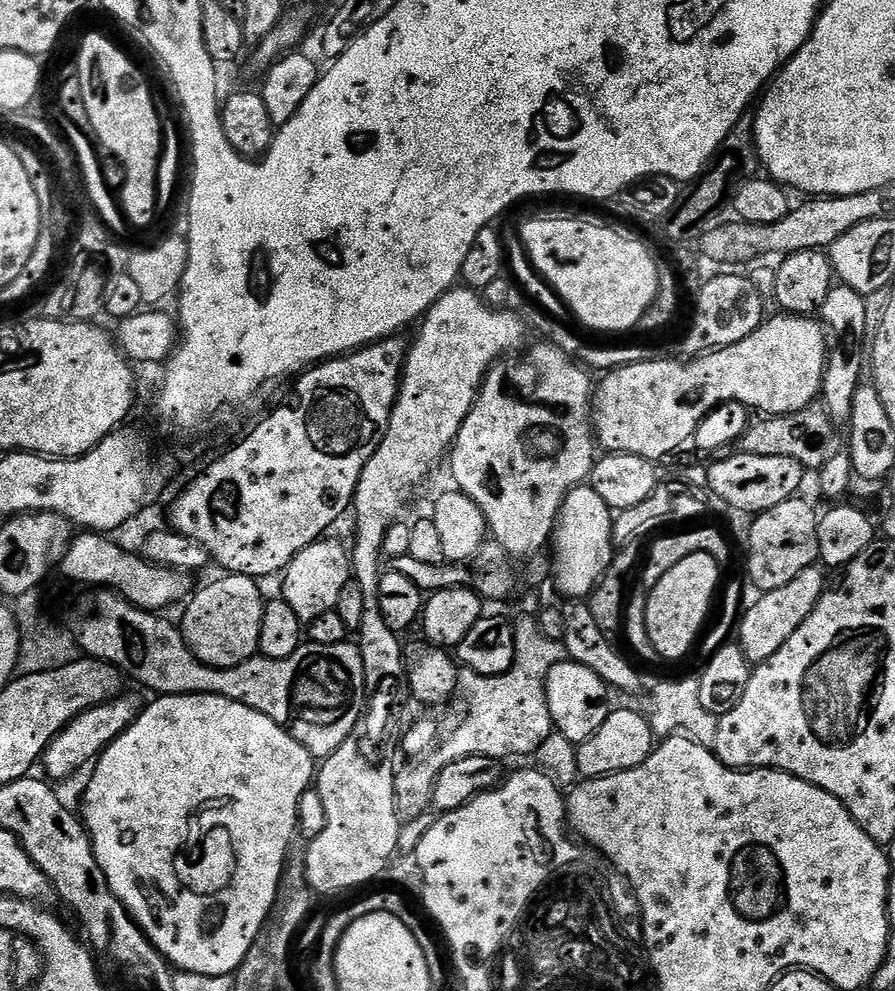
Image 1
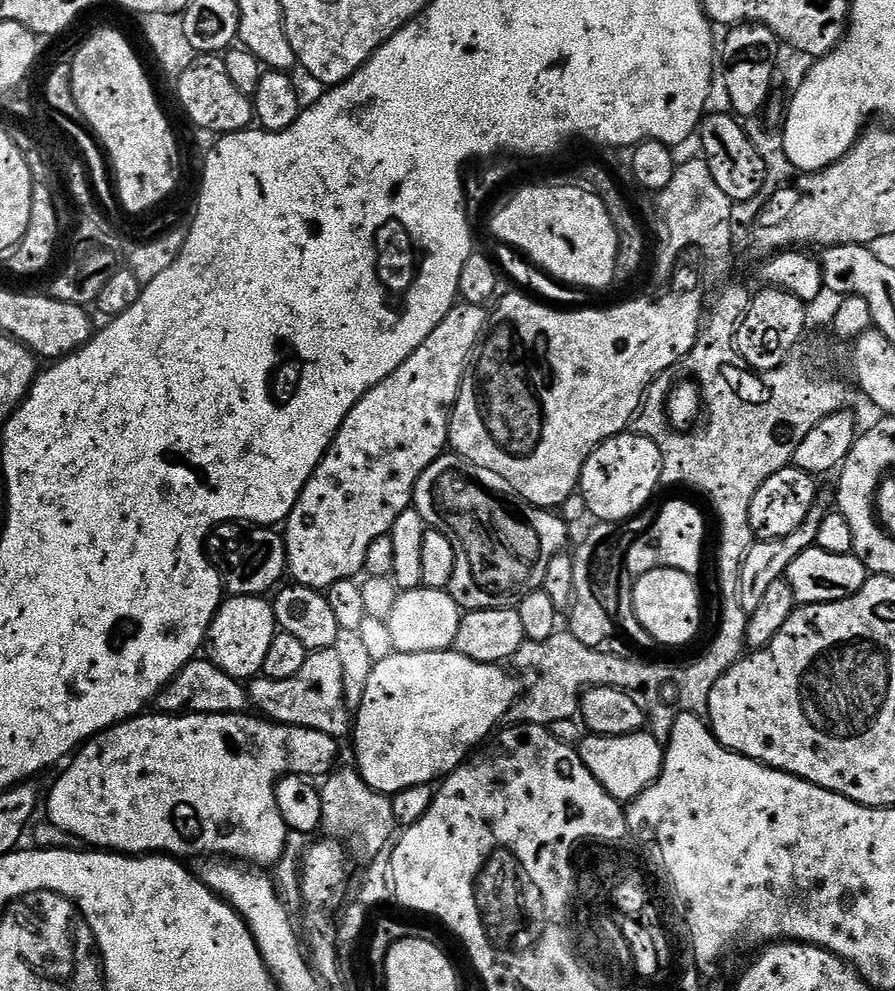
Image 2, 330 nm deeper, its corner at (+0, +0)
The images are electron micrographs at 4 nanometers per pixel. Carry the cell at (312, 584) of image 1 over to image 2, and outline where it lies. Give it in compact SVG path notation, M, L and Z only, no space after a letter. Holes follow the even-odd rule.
M457 303L450 314L442 318L434 334L430 334L430 338L426 338L426 342L422 342L422 346L418 346L418 350L414 350L414 354L410 354L390 378L378 382L378 386L371 388L353 406L350 414L346 414L322 462L318 462L314 474L306 482L294 510L287 513L282 535L288 555L288 572L295 583L329 590L351 576L361 575L370 542L389 535L398 514L413 507L418 478L438 457L445 455L449 447L450 413L456 405L468 362L488 324L489 315L490 312L479 304Z

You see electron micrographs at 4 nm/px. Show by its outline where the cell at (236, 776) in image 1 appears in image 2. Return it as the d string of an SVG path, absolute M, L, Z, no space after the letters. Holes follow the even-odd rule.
M141 714L123 724L116 724L98 736L92 737L71 757L68 769L56 780L52 793L47 793L47 819L62 831L84 840L85 845L96 850L118 852L126 856L147 856L163 854L173 858L196 856L195 858L231 858L257 866L275 866L283 856L283 850L290 833L282 814L278 810L276 784L284 776L307 776L324 778L337 767L336 755L340 748L337 737L322 734L318 730L299 728L293 724L277 724L256 714Z

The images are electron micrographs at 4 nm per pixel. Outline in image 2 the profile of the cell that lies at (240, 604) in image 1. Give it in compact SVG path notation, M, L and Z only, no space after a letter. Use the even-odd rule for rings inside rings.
M228 596L210 622L206 637L206 656L226 674L241 682L261 675L262 662L270 642L274 642L278 625L271 603L264 596Z

